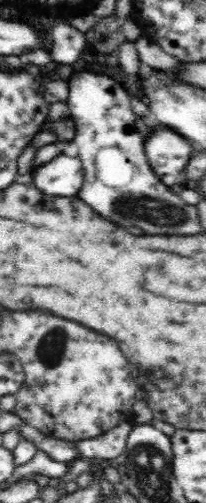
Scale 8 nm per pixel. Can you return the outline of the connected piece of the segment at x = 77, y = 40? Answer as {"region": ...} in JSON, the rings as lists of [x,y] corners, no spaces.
{"region":[[[57,23],[51,29],[51,37],[53,37],[53,43],[55,43],[53,49],[51,49],[51,59],[57,65],[75,63],[77,57],[81,55],[83,45],[85,45],[85,35],[71,25]]]}

